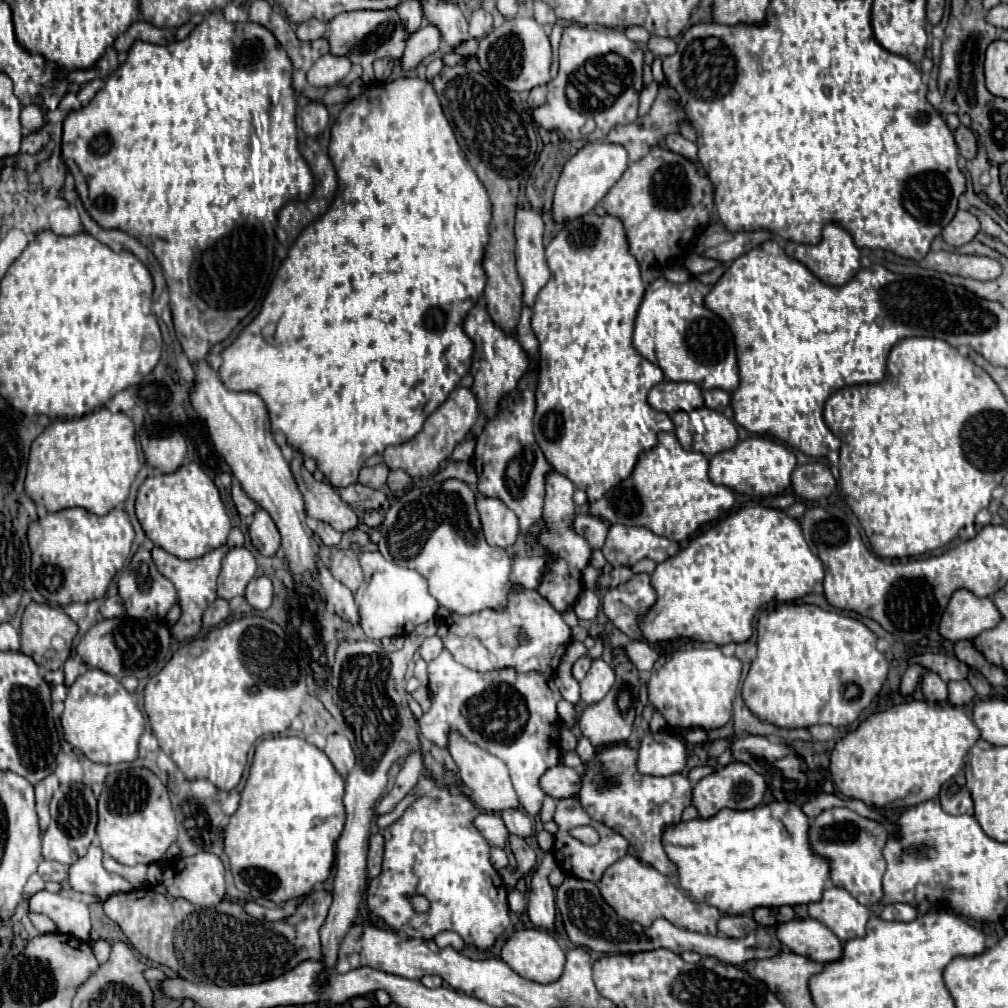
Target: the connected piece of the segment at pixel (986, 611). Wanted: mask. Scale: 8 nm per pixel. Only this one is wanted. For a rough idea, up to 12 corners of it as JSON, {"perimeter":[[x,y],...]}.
{"perimeter":[[953,594],[939,622],[951,642],[973,640],[999,624],[991,598]]}

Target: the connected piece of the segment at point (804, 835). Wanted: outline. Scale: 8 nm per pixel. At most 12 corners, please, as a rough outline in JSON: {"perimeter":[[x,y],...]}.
{"perimeter":[[795,802],[679,822],[679,886],[723,914],[819,902]]}

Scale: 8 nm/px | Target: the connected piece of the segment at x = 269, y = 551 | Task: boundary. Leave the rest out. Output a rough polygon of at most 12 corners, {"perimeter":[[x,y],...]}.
{"perimeter":[[257,508],[249,526],[253,546],[273,556],[281,544],[271,516]]}

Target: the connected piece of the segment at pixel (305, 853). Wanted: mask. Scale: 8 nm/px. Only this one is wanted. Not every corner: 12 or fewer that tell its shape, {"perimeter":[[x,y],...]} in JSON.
{"perimeter":[[297,736],[255,748],[225,830],[235,886],[325,882],[345,782]]}

